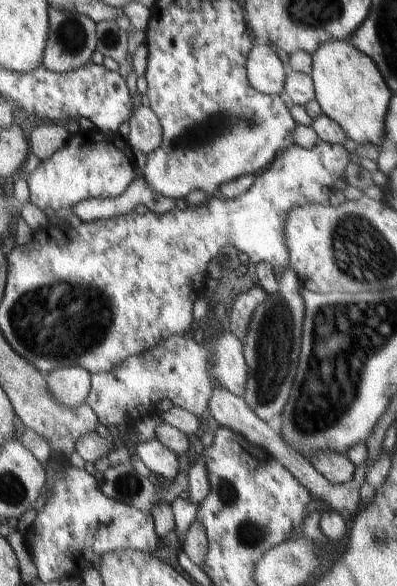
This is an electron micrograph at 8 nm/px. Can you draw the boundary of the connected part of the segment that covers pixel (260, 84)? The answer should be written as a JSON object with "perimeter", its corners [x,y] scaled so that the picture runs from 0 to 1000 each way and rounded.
{"perimeter":[[[642,73],[622,94],[627,143],[665,162],[708,162],[720,135],[718,118],[693,82],[678,73]]]}

